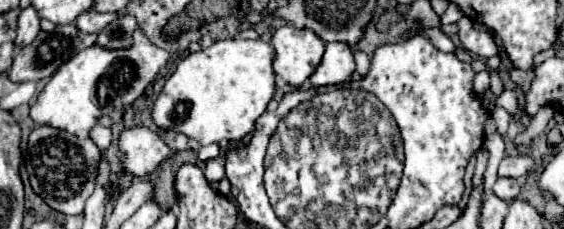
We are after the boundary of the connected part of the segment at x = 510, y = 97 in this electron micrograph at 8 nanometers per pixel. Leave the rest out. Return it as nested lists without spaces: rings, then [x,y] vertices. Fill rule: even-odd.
[[[505,90],[499,98],[497,98],[497,106],[503,106],[515,120],[519,120],[523,116],[519,102],[517,102],[517,92],[515,90]]]

